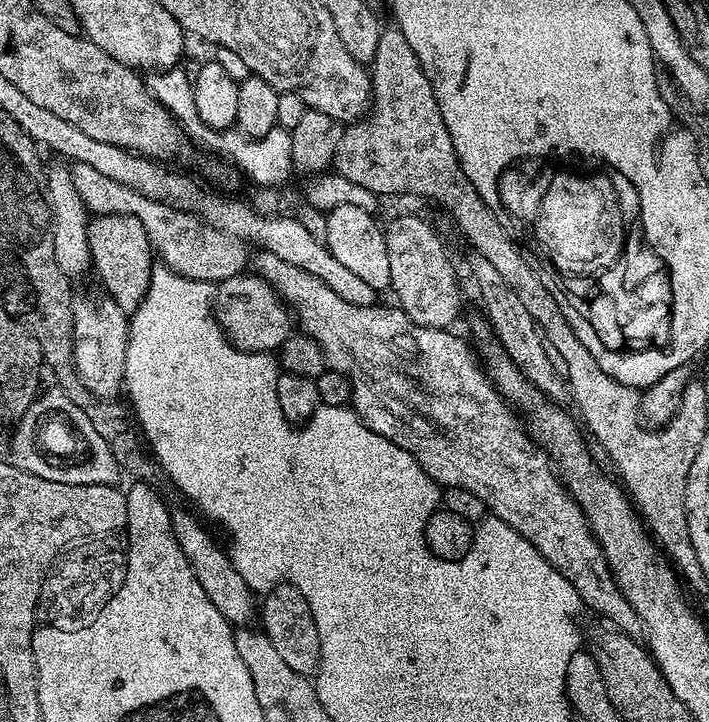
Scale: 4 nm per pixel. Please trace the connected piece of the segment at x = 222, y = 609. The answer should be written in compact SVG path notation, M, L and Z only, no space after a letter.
M173 507L171 509L174 538L178 538L178 546L182 546L182 554L186 554L186 562L190 562L190 570L194 570L194 578L198 578L202 590L206 590L206 598L210 598L210 602L218 606L218 614L222 614L222 618L226 618L233 626L247 625L244 623L255 612L257 615L257 597L252 588L246 586L246 578L242 578L242 574L234 570L231 555L225 549L224 552L220 549L219 542L200 525L196 518L197 513L192 512L187 512L184 508Z

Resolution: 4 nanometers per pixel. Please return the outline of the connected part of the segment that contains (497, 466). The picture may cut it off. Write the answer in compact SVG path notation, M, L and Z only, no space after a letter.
M261 251L259 256L259 276L294 313L299 331L322 346L325 365L348 379L352 387L351 407L367 428L374 430L374 434L382 434L382 438L390 438L394 446L402 446L402 450L409 452L437 484L478 494L485 509L506 522L506 526L518 530L518 534L522 534L522 538L526 538L526 542L530 542L530 546L534 546L534 550L538 550L538 554L578 590L581 601L585 605L592 604L598 615L612 623L609 625L629 634L641 631L638 614L616 585L584 511L564 487L548 453L529 436L521 417L492 385L477 353L468 349L462 337L446 328L418 326L396 306L388 309L350 306L350 302L342 302L326 282L314 278L314 274L306 274L306 270L298 270L298 266L290 266L290 262L282 262L282 258L266 251Z

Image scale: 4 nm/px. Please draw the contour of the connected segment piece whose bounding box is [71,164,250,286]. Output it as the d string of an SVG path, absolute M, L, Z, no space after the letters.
M78 164L71 171L74 186L78 186L82 202L87 206L89 213L98 216L126 214L138 218L142 222L142 230L146 230L150 238L155 253L159 259L160 256L164 259L161 260L163 267L169 268L171 272L215 286L226 278L241 275L247 269L244 267L248 264L249 245L210 226L195 212L176 208L166 202L158 202L154 198L146 198L146 194L138 194L138 190L122 186L122 182L114 182L114 178L106 178L106 174L94 170L94 166Z

